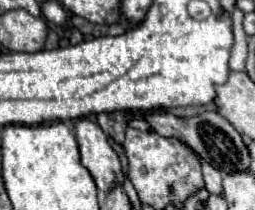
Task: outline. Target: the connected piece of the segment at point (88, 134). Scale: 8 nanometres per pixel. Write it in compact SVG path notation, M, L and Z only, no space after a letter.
M78 119L74 125L76 141L80 147L82 165L90 171L98 191L106 193L116 183L124 181L118 153L112 149L108 135L90 119Z

